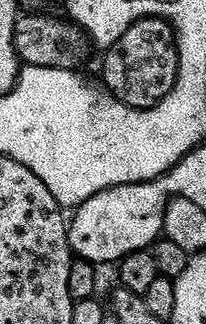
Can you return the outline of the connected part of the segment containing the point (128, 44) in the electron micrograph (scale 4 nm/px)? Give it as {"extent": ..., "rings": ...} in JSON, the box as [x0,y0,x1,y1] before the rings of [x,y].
{"extent":[103,18,179,110],"rings":[[[146,18],[117,44],[106,51],[103,58],[103,82],[105,90],[129,109],[154,110],[170,99],[173,88],[179,85],[179,49],[175,29],[164,18]]]}

